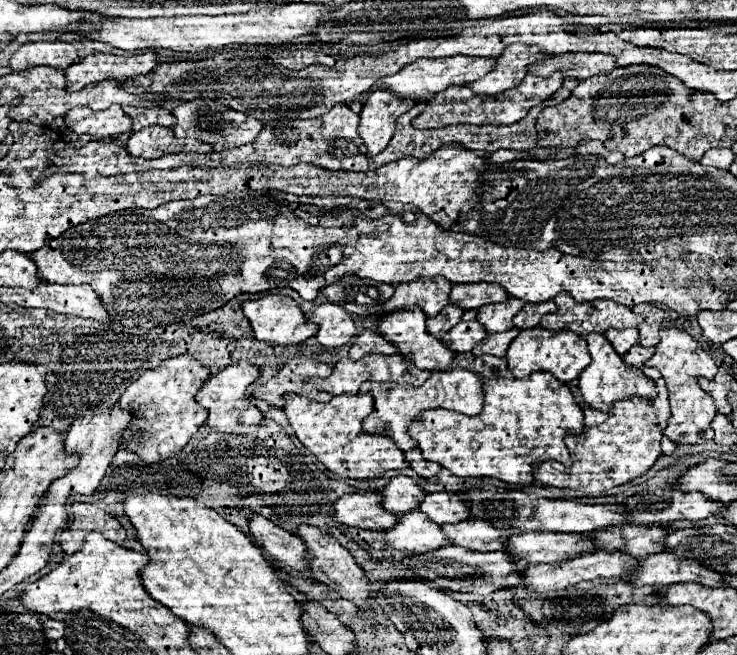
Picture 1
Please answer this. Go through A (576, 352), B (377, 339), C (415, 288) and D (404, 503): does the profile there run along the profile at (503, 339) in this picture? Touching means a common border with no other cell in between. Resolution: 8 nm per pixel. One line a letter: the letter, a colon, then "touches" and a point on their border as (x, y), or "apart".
A: touches (511, 342)
B: apart
C: apart
D: apart

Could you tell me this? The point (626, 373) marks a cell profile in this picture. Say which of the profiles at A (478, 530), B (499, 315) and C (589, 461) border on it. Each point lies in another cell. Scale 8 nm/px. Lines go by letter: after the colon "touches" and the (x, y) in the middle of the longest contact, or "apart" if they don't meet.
A: apart
B: apart
C: touches (627, 397)

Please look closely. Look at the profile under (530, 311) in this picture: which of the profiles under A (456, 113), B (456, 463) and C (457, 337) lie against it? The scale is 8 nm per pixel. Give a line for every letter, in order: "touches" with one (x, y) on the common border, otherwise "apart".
A: apart
B: apart
C: apart

